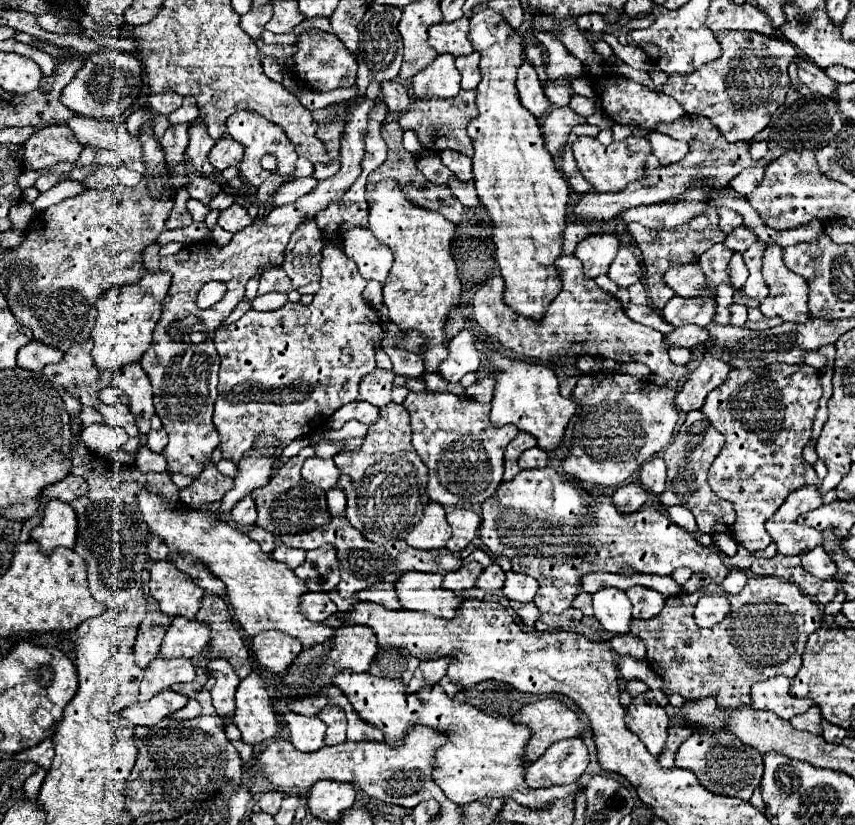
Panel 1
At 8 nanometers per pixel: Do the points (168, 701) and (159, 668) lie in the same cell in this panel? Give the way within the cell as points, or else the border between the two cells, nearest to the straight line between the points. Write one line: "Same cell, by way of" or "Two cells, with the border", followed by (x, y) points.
Two cells, with the border (137, 702), (146, 702), (152, 700), (152, 697), (155, 697), (158, 693), (172, 689)

